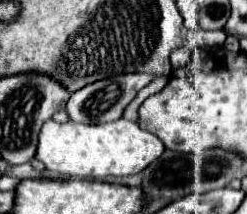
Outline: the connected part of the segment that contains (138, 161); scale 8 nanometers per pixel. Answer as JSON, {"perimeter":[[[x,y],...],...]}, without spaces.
{"perimeter":[[[120,118],[106,124],[78,124],[48,120],[40,130],[40,142],[36,158],[52,172],[60,172],[72,178],[104,178],[104,176],[128,176],[140,172],[152,164],[164,152],[162,140],[142,130],[136,122]]]}

